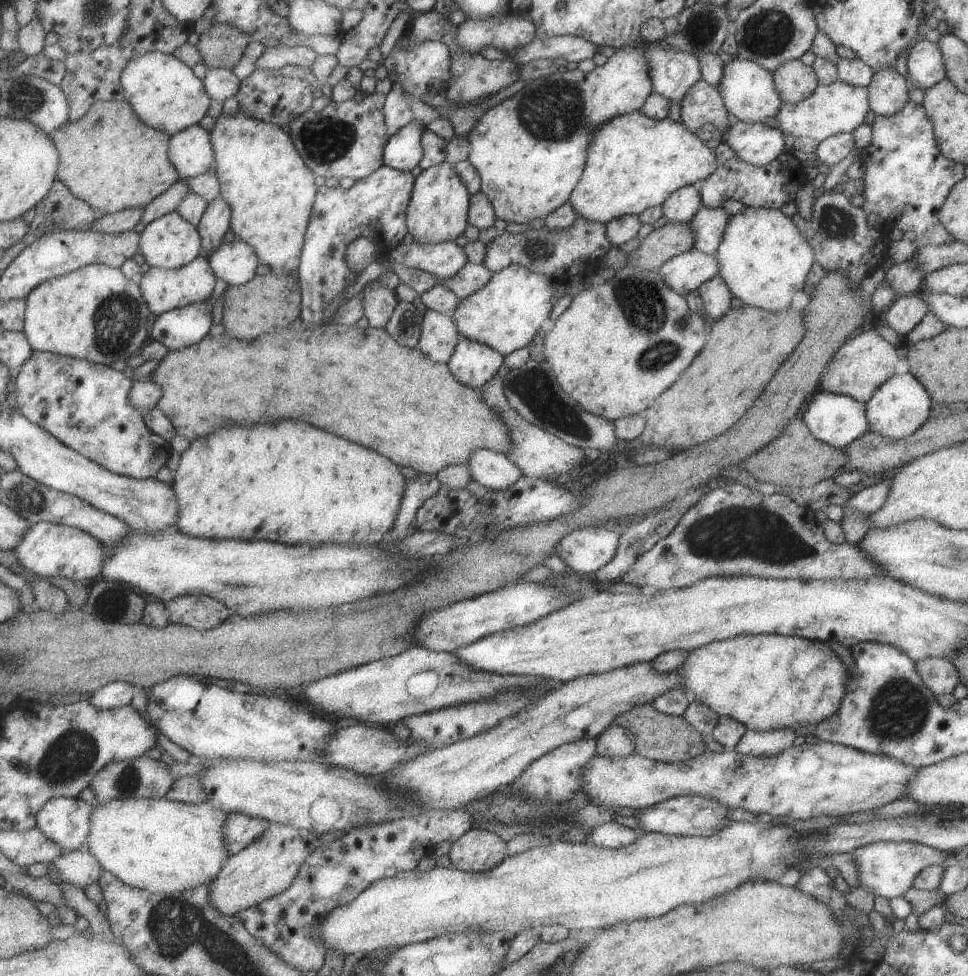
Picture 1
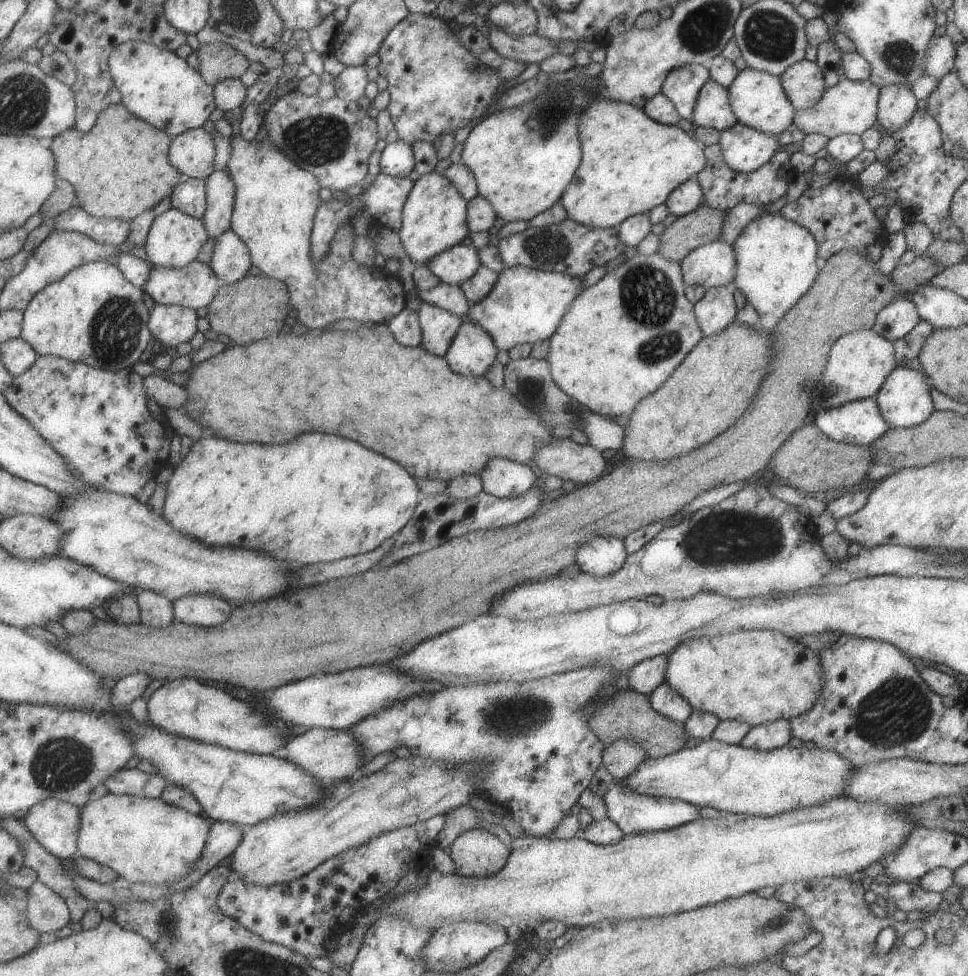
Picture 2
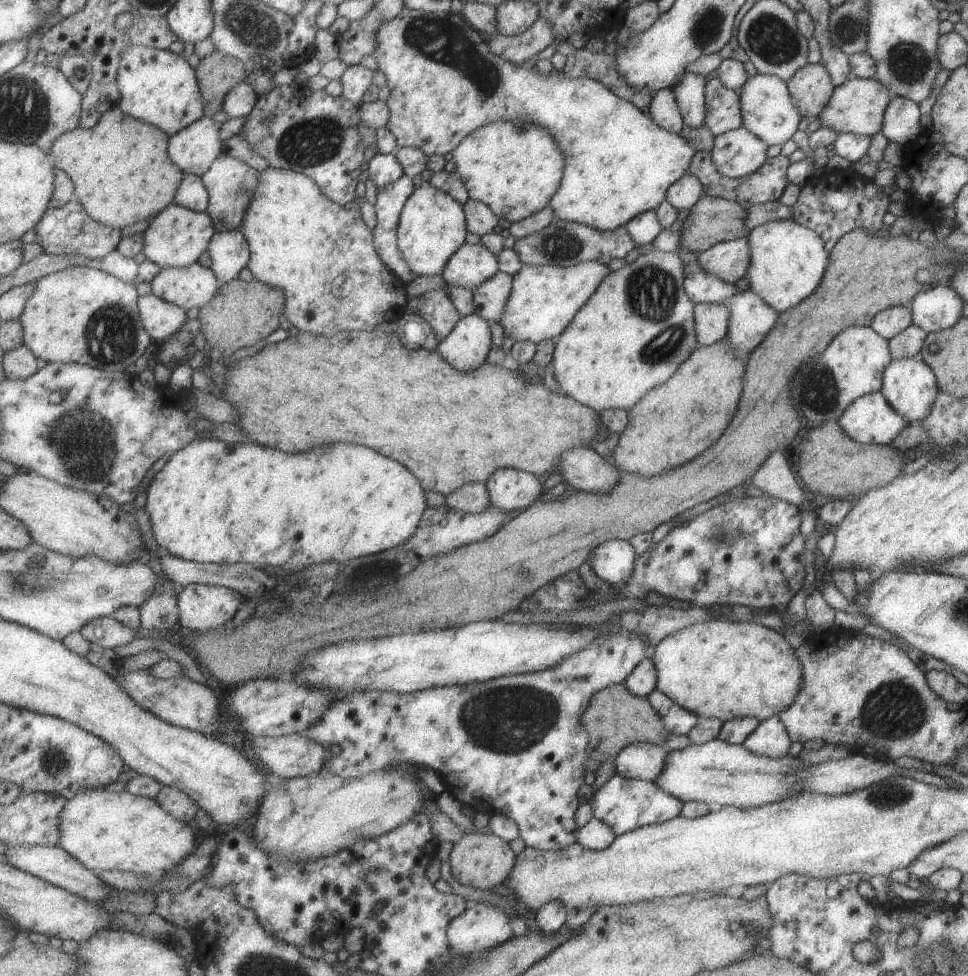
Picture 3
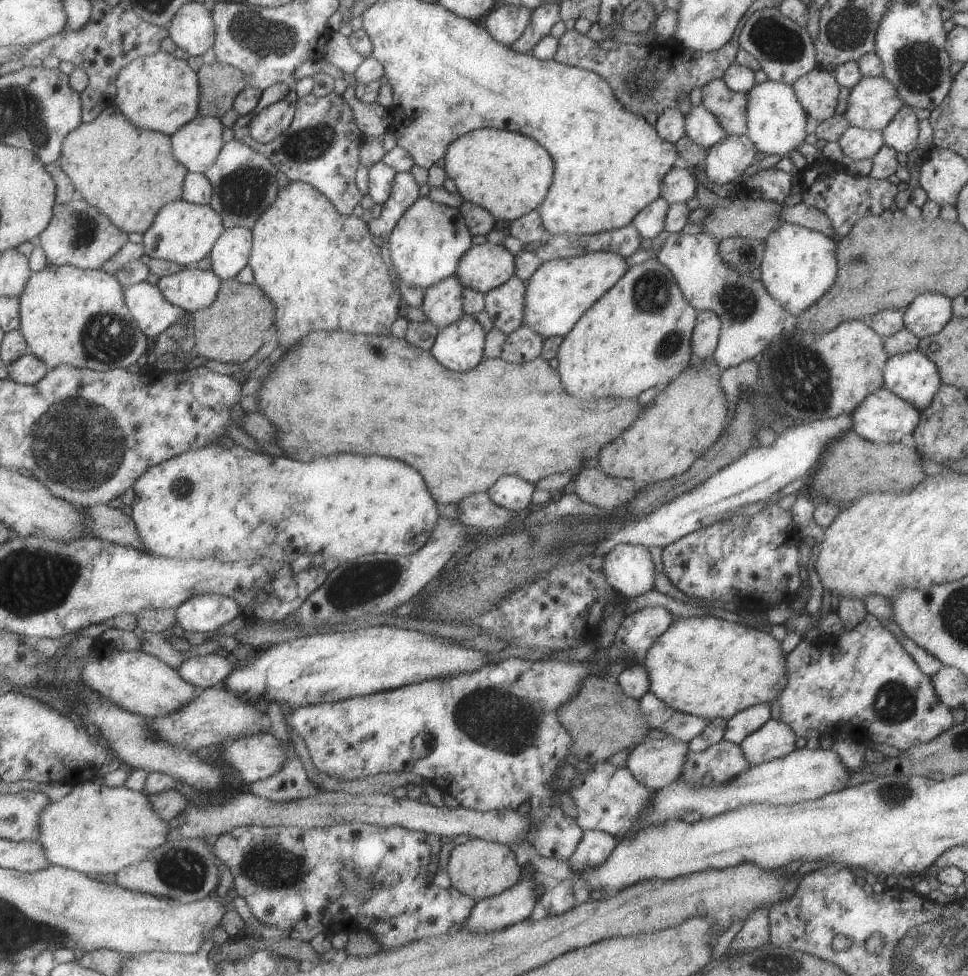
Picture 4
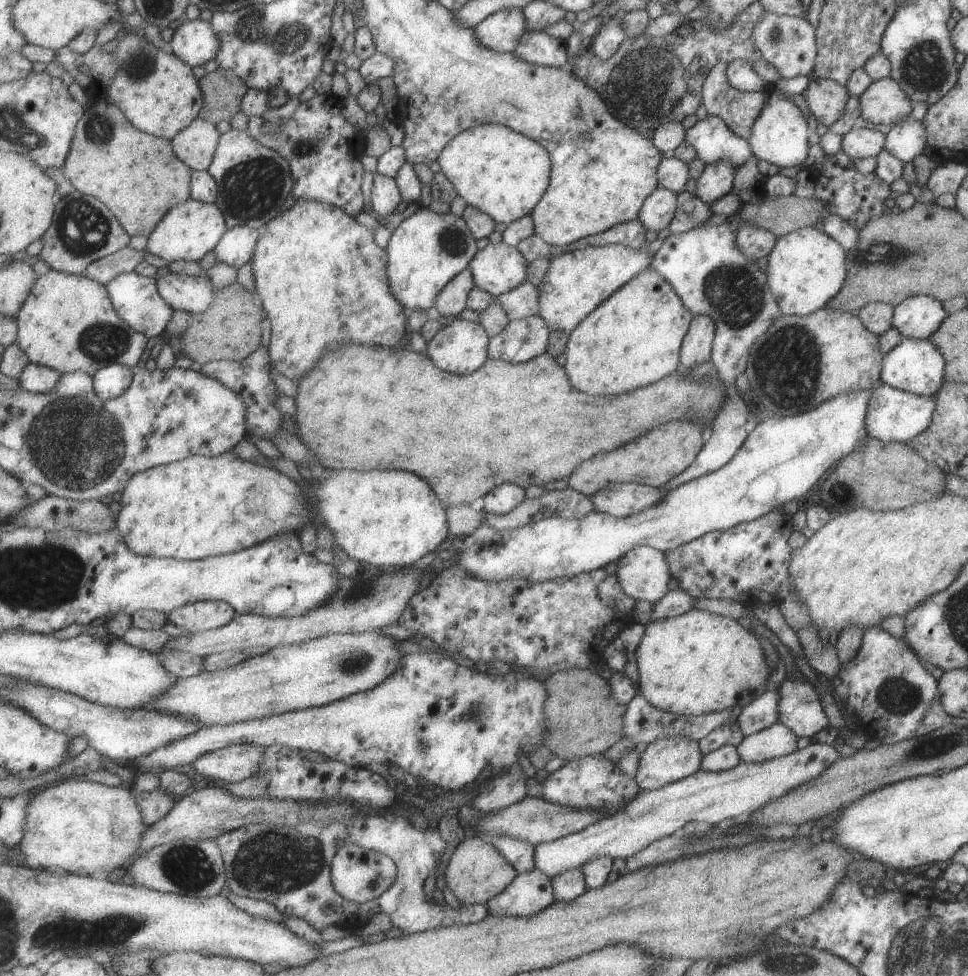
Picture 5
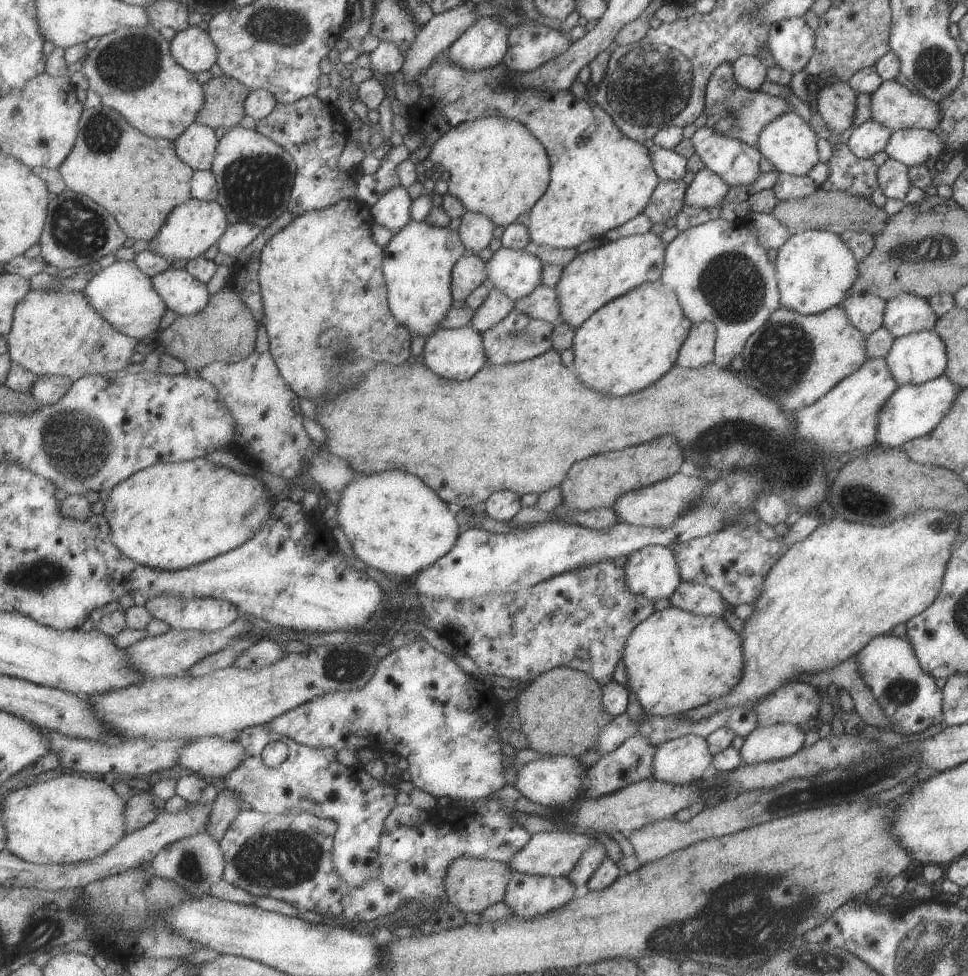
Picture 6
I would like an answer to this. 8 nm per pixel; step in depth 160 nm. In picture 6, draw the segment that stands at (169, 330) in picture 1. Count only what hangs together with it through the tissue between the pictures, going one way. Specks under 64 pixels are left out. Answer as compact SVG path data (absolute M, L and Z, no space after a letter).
M116 261L108 267L101 268L93 275L83 292L114 327L138 340L157 332L169 310L165 299L157 292L153 279L145 274L135 261Z

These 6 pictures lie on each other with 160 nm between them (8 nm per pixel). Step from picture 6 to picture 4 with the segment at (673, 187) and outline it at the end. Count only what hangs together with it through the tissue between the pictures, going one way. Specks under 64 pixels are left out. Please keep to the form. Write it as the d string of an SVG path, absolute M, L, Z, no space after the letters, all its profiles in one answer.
M661 197L644 206L630 222L641 238L655 238L664 230L664 222L668 203Z

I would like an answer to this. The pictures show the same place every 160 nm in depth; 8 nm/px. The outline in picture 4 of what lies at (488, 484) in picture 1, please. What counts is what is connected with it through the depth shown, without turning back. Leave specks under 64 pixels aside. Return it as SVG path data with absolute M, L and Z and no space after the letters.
M500 476L486 493L497 506L521 515L531 506L530 498L534 490L534 483L515 476Z

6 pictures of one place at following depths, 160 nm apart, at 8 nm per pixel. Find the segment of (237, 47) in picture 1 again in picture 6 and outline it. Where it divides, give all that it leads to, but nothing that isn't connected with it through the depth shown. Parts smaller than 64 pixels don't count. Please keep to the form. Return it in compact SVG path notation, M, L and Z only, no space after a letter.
M222 74L204 83L206 101L198 116L199 123L210 127L231 129L245 118L246 101L250 88L237 80Z

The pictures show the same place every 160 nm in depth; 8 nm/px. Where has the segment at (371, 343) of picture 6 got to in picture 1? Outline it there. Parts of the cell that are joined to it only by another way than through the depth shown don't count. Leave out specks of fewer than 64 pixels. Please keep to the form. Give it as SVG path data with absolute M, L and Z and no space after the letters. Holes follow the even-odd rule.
M241 108L233 115L221 114L216 119L211 134L216 154L219 196L232 206L232 230L236 237L252 244L261 262L271 267L271 272L287 276L295 269L300 270L319 186L315 184L315 172L309 169L299 154L292 134L289 131L285 132L282 126L244 113ZM371 281L363 290L362 305L365 316L374 328L386 328L400 305L395 290L381 286L379 282Z

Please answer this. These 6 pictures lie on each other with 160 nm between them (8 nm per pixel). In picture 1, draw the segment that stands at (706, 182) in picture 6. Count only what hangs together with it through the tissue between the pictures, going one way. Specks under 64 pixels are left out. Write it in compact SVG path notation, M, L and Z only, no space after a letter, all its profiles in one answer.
M734 120L721 132L733 154L741 162L761 167L787 151L783 134L777 128L769 128L761 123L743 123Z

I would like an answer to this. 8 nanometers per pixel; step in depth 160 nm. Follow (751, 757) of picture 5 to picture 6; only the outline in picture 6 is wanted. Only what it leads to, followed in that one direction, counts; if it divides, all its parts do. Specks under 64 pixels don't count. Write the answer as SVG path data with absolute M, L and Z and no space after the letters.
M775 723L768 727L756 726L743 738L739 754L745 765L776 761L799 751L804 734L791 723Z

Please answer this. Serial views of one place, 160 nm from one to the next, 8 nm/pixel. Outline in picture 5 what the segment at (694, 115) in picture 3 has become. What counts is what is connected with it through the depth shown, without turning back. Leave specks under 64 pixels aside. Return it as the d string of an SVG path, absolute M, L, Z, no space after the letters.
M705 115L684 132L684 140L696 152L697 158L709 164L727 159L737 170L751 155L749 143L739 138L716 116Z

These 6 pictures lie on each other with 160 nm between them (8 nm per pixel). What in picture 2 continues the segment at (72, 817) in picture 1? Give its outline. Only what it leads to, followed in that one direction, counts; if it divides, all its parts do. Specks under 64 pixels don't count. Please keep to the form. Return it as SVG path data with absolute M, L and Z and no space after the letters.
M51 798L39 802L25 816L28 832L57 858L69 860L79 853L77 842L81 830L81 807Z

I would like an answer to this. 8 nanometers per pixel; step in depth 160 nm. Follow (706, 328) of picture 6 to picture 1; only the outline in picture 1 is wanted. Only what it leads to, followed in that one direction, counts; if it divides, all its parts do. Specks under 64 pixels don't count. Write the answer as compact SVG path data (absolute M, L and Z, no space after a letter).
M715 274L715 278L705 280L696 290L703 302L700 314L705 322L711 324L730 309L731 292L718 274Z

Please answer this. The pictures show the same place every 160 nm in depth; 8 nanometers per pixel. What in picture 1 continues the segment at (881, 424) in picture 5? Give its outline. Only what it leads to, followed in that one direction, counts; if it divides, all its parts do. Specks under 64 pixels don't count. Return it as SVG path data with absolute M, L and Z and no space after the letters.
M815 391L811 395L805 412L801 414L801 420L807 430L813 434L813 438L837 449L845 448L849 442L853 442L855 438L859 438L869 431L867 416L865 416L865 403L856 402L846 395L835 395L823 391Z

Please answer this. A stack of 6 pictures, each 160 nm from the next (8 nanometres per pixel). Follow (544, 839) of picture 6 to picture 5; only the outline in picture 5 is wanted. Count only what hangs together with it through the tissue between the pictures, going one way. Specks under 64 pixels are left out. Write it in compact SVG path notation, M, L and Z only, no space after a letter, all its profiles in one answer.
M811 742L802 749L795 749L789 754L765 762L739 762L737 766L718 773L697 769L693 774L661 788L652 791L640 789L620 811L601 817L598 821L592 822L573 834L533 847L534 864L551 880L556 874L567 869L579 868L587 859L597 855L610 856L612 859L626 859L635 852L644 849L650 842L679 832L681 827L690 820L701 820L701 822L707 822L707 824L715 827L721 825L724 820L739 817L740 814L751 815L767 805L768 802L776 801L790 790L818 777L838 759L839 754L837 752L835 748L826 743Z

